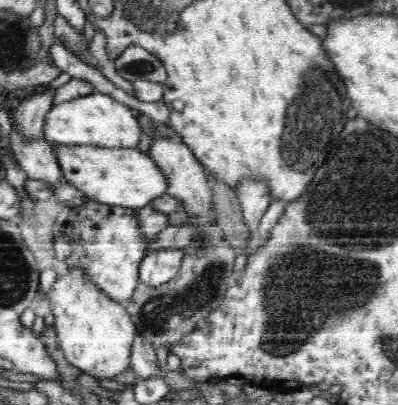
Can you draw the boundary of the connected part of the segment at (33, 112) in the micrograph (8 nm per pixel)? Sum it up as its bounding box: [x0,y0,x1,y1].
[16,86,58,135]

